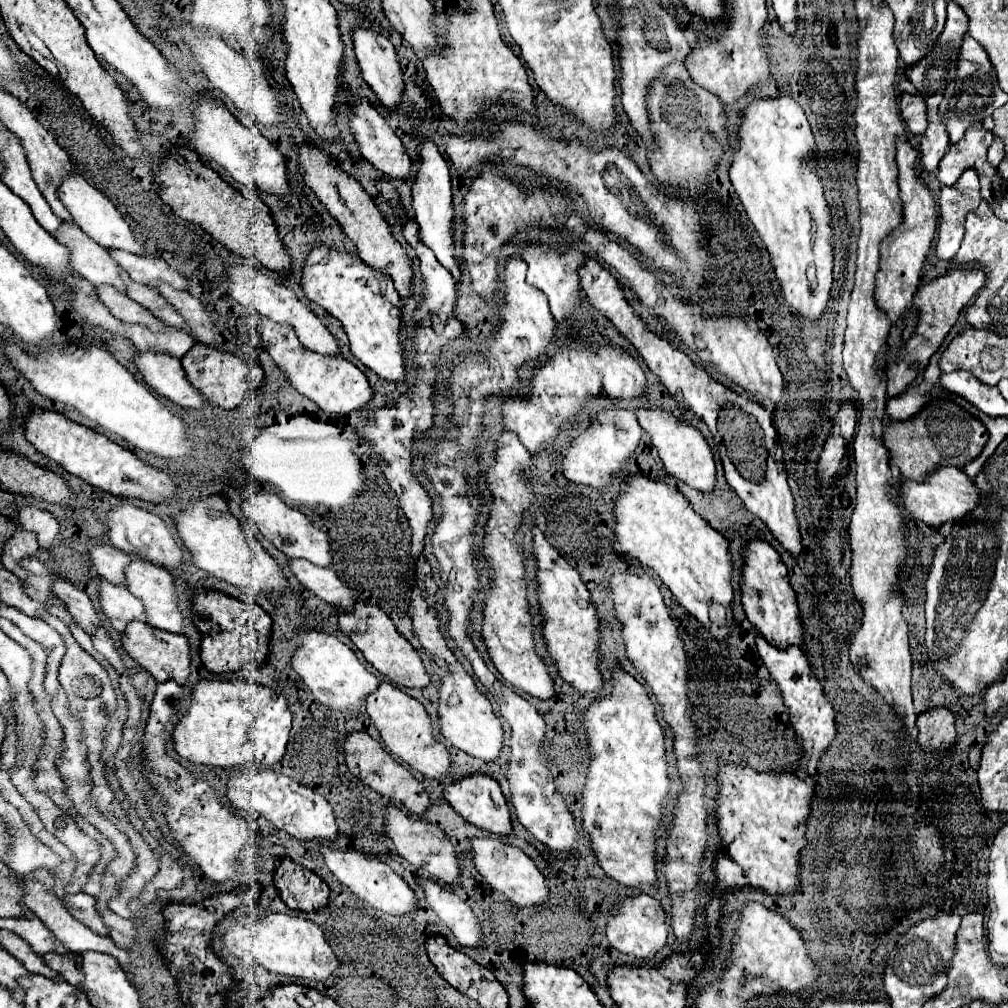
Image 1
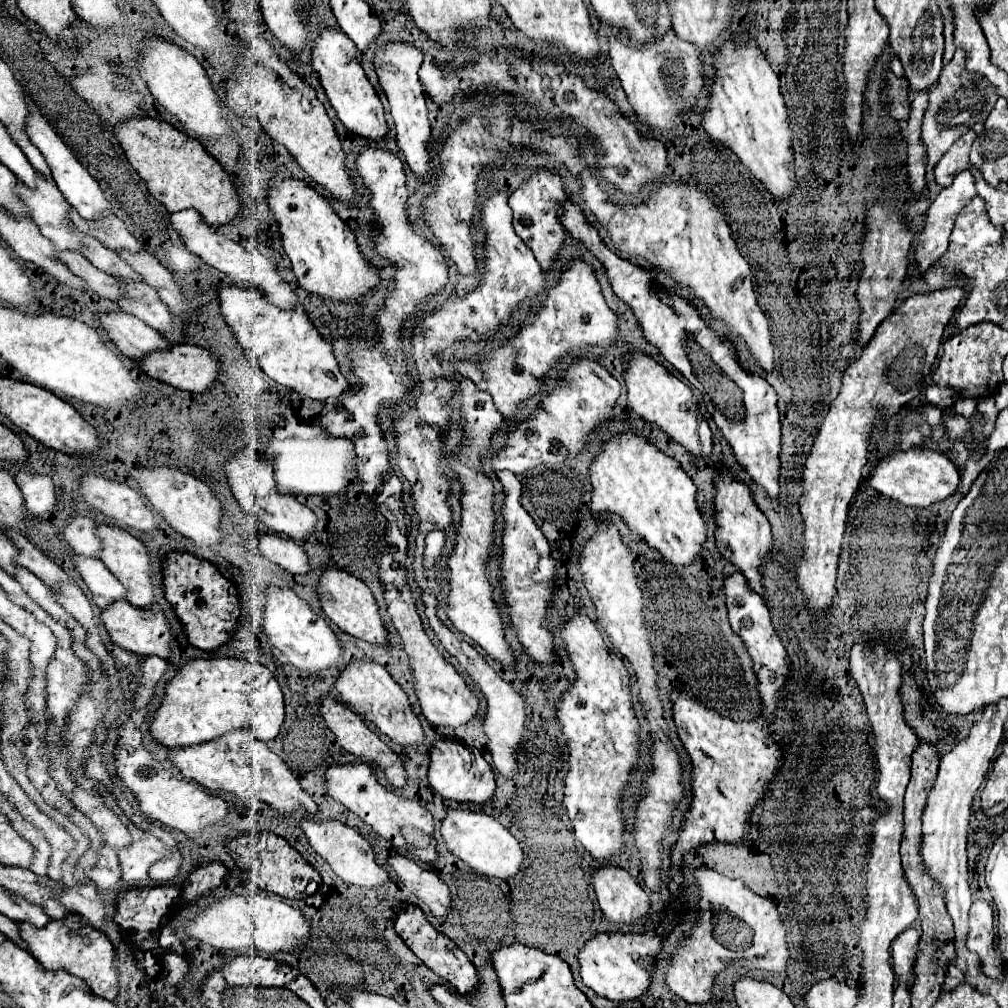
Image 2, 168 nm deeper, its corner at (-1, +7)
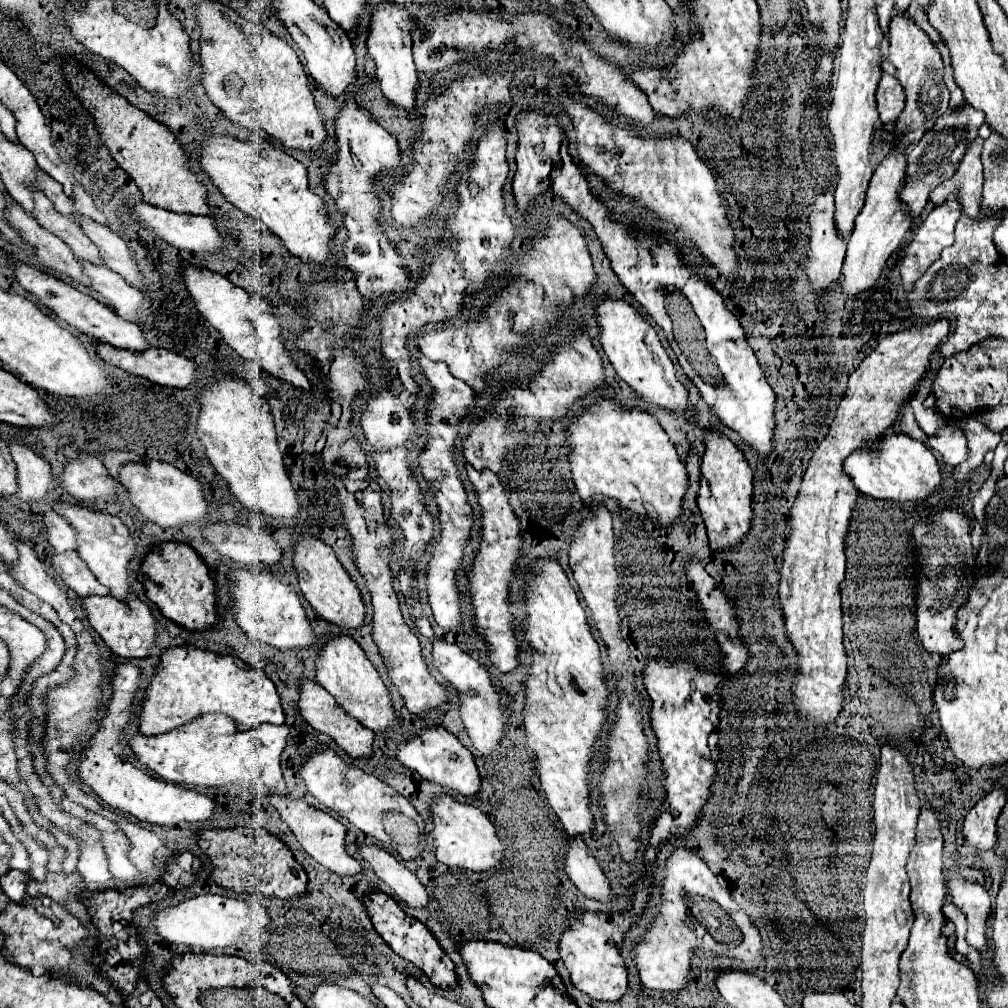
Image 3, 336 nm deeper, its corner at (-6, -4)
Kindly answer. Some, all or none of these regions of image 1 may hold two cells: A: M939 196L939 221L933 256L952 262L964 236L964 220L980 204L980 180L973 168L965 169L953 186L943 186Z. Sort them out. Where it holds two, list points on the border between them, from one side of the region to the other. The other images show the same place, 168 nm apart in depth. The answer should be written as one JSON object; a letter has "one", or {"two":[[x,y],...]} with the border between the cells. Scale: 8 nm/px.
{"A":"one"}

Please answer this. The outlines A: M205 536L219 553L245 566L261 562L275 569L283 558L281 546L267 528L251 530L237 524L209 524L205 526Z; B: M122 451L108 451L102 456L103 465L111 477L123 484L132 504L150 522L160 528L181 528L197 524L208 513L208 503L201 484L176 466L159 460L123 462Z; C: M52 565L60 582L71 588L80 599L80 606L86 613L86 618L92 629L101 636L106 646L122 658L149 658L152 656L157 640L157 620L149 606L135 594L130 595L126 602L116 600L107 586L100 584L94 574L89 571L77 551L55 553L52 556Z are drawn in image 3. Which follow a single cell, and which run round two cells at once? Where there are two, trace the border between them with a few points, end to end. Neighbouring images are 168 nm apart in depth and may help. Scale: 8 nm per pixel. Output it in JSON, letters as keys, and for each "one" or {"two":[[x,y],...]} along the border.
{"A":"one","B":"one","C":{"two":[[110,595],[89,595],[81,599]]}}

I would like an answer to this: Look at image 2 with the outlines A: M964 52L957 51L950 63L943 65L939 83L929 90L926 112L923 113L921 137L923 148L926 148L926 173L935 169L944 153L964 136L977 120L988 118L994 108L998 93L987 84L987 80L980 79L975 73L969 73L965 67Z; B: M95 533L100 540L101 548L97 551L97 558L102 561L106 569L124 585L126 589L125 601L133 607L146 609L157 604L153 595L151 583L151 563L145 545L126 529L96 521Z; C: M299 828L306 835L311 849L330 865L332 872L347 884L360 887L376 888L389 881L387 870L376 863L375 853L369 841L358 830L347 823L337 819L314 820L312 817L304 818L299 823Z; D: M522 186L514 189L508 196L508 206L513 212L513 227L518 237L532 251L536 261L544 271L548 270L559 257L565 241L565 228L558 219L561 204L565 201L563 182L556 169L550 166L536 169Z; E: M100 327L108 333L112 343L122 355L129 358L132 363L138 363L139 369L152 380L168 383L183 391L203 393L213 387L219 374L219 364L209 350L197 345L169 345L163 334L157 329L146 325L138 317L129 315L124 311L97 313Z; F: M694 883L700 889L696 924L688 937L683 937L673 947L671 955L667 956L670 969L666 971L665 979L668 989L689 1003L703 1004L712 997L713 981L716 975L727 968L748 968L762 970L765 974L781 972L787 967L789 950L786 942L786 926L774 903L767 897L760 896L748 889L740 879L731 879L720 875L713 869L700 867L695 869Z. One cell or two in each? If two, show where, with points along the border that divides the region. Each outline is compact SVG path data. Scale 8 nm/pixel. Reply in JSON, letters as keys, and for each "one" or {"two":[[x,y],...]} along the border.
{"A":"one","B":"one","C":"one","D":"one","E":{"two":[[169,346],[152,350],[138,363]]},"F":"one"}

